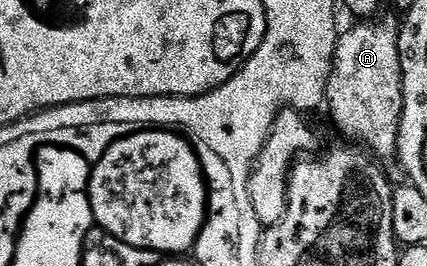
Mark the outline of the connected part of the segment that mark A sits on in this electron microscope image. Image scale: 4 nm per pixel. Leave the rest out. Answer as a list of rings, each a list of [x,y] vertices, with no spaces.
[[[381,20],[357,21],[355,24],[352,24],[356,26],[350,27],[345,34],[343,31],[343,33],[337,37],[336,59],[332,61],[332,75],[328,81],[326,106],[327,109],[332,109],[332,118],[336,121],[337,128],[348,137],[345,139],[367,148],[373,155],[379,156],[381,159],[390,158],[390,160],[392,160],[396,158],[396,141],[398,140],[398,132],[400,131],[400,117],[404,111],[404,81],[402,80],[402,64],[400,63],[400,26],[397,25],[397,23],[380,21]]]

